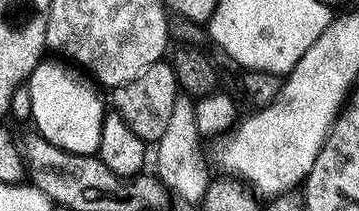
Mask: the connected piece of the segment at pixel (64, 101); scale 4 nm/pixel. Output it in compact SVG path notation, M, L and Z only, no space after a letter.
M44 59L34 69L29 78L32 95L32 115L30 120L34 128L49 143L61 147L70 153L99 152L101 123L105 116L103 101L83 81L78 81L64 62L59 59Z

